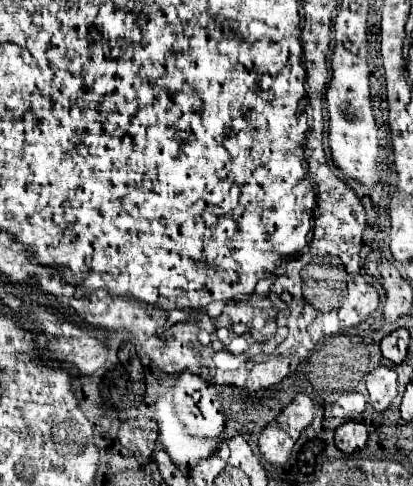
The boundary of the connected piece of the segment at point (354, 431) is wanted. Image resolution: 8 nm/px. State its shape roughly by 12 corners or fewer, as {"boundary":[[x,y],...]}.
{"boundary":[[342,423],[334,443],[342,453],[366,447],[368,431],[362,423]]}

